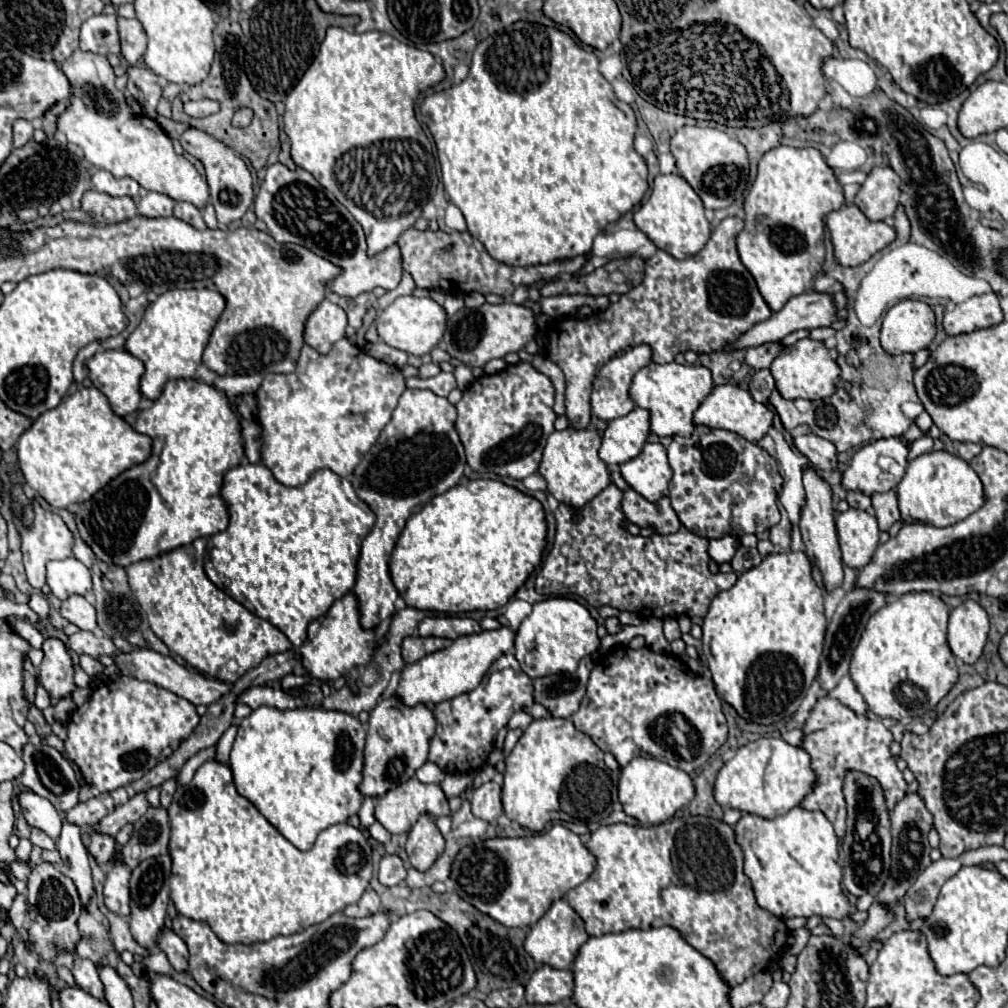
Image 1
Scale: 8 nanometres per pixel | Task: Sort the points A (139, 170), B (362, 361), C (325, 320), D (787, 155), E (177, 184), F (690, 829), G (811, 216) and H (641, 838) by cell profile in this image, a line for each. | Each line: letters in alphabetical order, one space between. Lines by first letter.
A E
B
C
D G
F H

